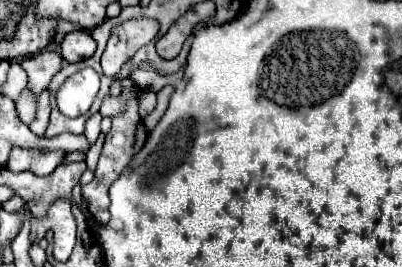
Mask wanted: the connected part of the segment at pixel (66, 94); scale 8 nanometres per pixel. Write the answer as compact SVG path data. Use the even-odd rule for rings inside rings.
M83 68L71 78L67 78L65 84L59 88L57 106L61 114L69 118L81 116L91 108L97 92L99 92L99 74L93 68Z

